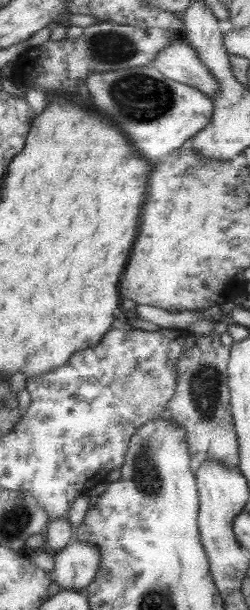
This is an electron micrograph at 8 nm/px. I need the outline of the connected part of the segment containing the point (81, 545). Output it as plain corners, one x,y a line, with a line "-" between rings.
72,540
64,549
57,551
54,557
52,579
59,584
61,590
84,592
99,571
99,561
101,561
99,545

